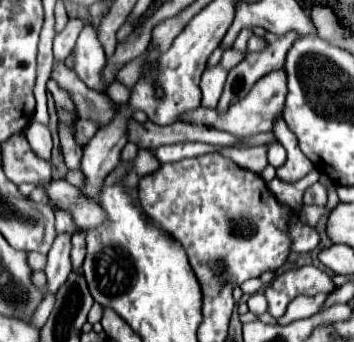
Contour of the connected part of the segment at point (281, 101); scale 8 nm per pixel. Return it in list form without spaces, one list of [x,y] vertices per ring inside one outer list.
[[[271,71],[269,75],[265,75],[263,79],[259,79],[253,89],[235,105],[229,107],[227,113],[217,113],[215,109],[195,109],[191,113],[187,113],[183,119],[185,123],[197,123],[197,125],[207,125],[213,129],[221,129],[227,131],[231,135],[239,135],[239,137],[251,137],[257,133],[265,133],[273,129],[273,123],[281,117],[283,105],[285,105],[285,95],[287,95],[287,79],[285,79],[285,71]]]

